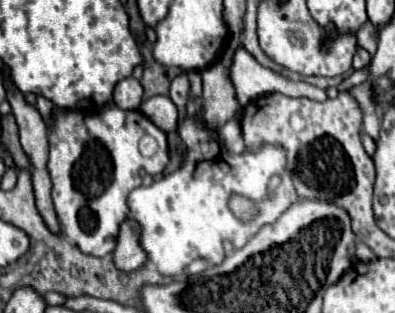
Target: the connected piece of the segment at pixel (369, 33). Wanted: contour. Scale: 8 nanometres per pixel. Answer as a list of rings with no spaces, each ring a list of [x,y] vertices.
[[[366,21],[358,31],[356,31],[356,37],[358,37],[358,45],[364,47],[370,55],[376,53],[376,45],[378,45],[378,29],[376,25],[372,25],[370,21]]]

